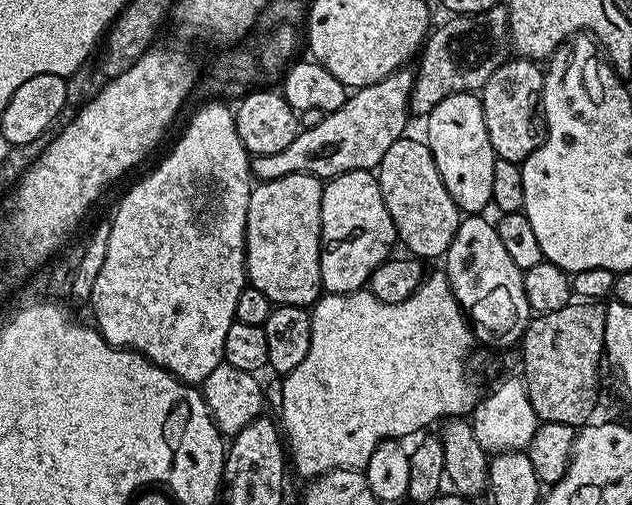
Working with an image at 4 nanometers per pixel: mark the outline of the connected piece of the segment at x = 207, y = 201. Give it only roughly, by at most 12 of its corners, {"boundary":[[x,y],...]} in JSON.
{"boundary":[[203,106],[119,202],[100,336],[183,382],[223,363],[253,175]]}

